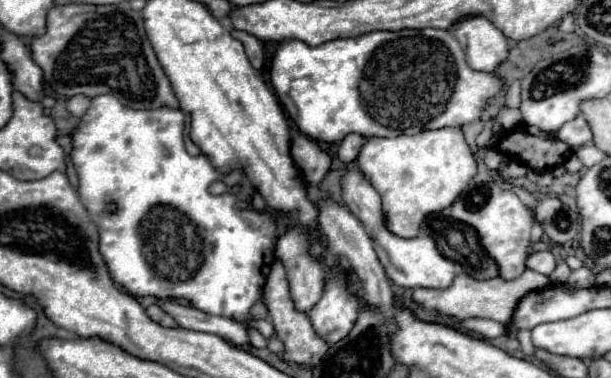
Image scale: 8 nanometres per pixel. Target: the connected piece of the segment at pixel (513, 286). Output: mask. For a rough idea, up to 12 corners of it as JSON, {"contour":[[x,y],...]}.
{"contour":[[458,274],[448,288],[416,288],[412,298],[460,320],[508,324],[526,292],[548,276],[516,280]]}

